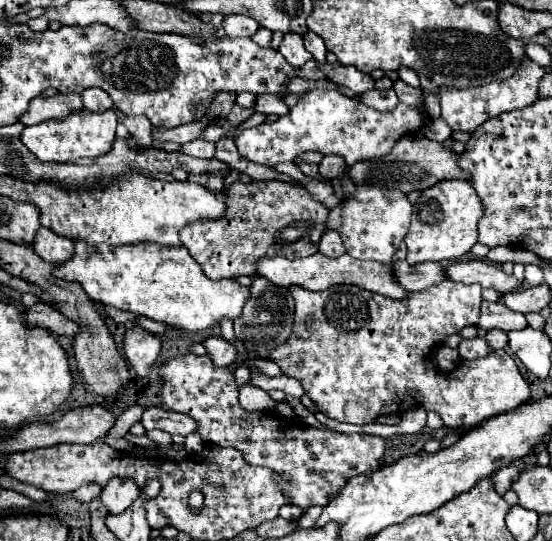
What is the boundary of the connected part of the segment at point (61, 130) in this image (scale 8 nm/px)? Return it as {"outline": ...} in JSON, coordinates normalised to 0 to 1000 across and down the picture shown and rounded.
{"outline":[[[147,201],[147,205],[129,209],[118,224],[78,224],[71,231],[45,235],[38,246],[38,261],[74,298],[125,301],[150,290],[168,294],[168,290],[183,290],[197,283],[208,261],[208,235],[212,235],[212,213],[205,201],[190,209],[165,209],[158,201]]]}

